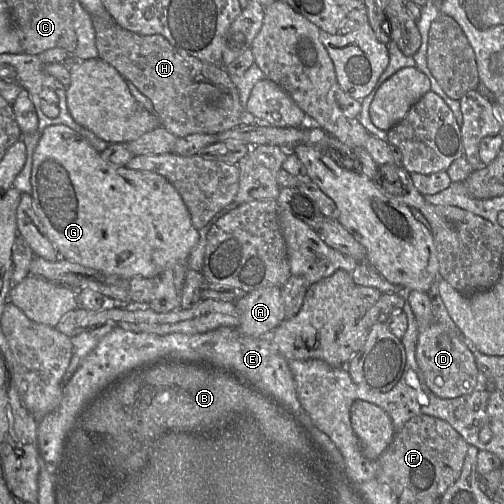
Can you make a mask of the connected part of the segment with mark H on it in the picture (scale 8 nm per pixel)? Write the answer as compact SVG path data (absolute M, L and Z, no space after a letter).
M91 16L98 58L113 66L153 104L161 126L176 137L191 134L219 134L234 127L254 124L256 118L241 104L239 93L224 67L190 56L172 46L162 35L140 35L119 26L113 19Z

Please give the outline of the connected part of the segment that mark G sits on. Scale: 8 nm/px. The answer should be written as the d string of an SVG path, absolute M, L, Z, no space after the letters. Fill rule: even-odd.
M65 125L47 126L41 133L32 157L30 176L31 199L33 210L37 215L43 232L58 251L61 259L96 269L108 275L123 278L155 278L167 268L187 261L192 249L199 242L199 230L196 229L182 197L163 176L151 171L138 171L127 166L116 166L103 160L101 154L80 134Z

